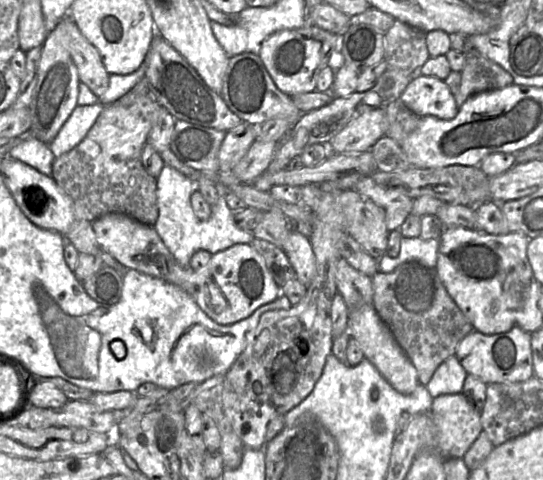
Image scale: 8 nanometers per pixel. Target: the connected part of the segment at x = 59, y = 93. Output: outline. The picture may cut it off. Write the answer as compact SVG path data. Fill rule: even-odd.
M56 26L48 31L41 47L37 82L30 103L31 126L29 133L39 141L49 144L57 136L77 105L79 76L69 50L59 39Z

